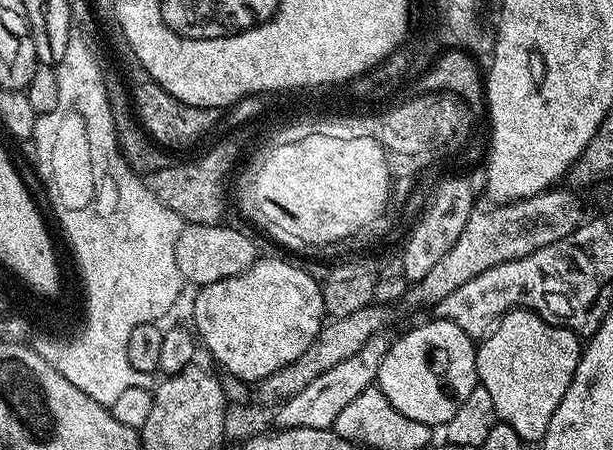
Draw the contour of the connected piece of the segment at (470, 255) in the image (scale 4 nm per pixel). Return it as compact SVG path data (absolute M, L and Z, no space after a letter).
M549 189L517 203L496 205L491 208L493 211L473 210L466 221L466 229L462 229L458 241L450 245L450 253L446 253L426 277L409 286L403 302L435 305L442 297L450 297L454 289L466 285L466 281L478 277L478 273L486 273L486 269L494 265L521 259L546 245L554 245L554 241L562 241L562 237L573 235L582 222L580 203L571 195L571 190L560 190Z

